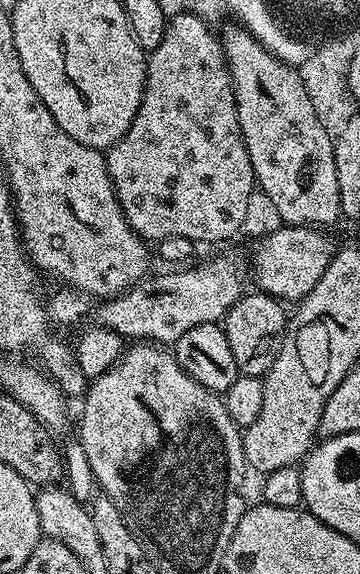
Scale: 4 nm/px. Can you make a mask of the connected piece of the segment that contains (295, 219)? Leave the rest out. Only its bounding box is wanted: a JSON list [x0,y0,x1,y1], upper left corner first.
[220,23,342,228]

